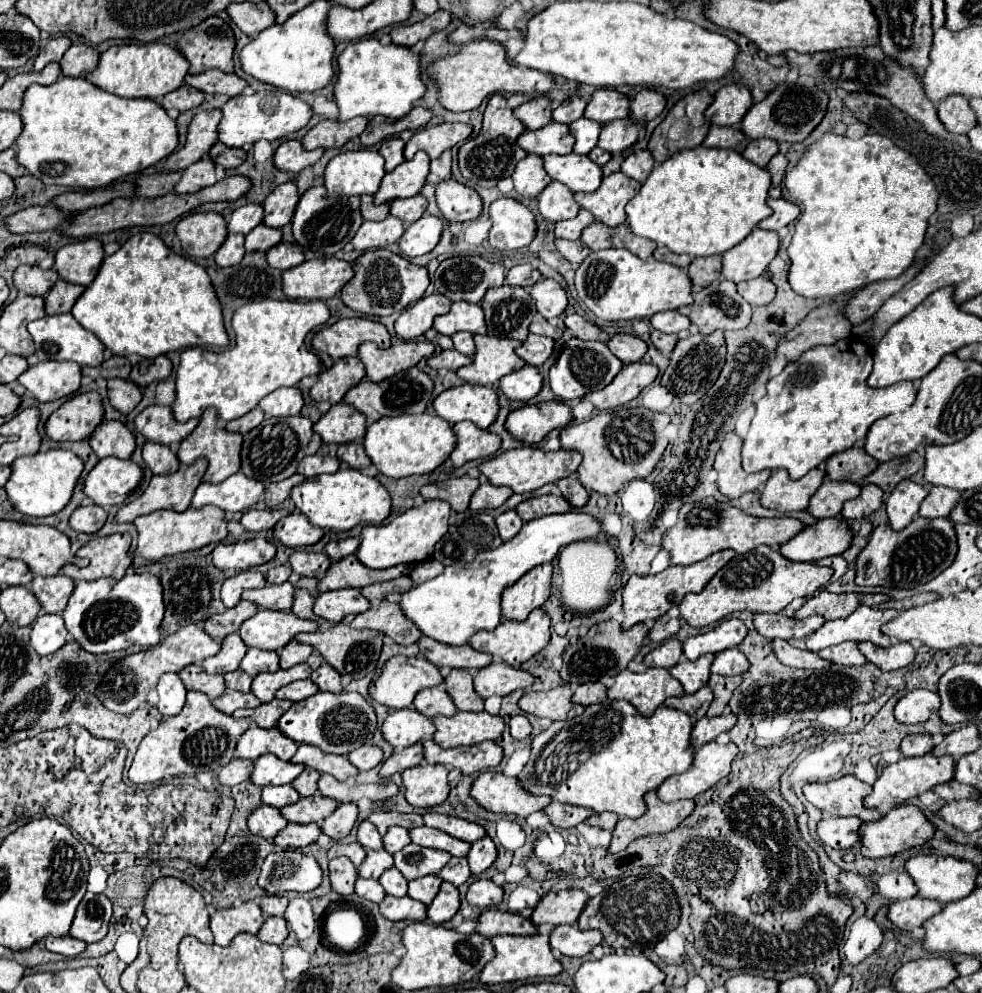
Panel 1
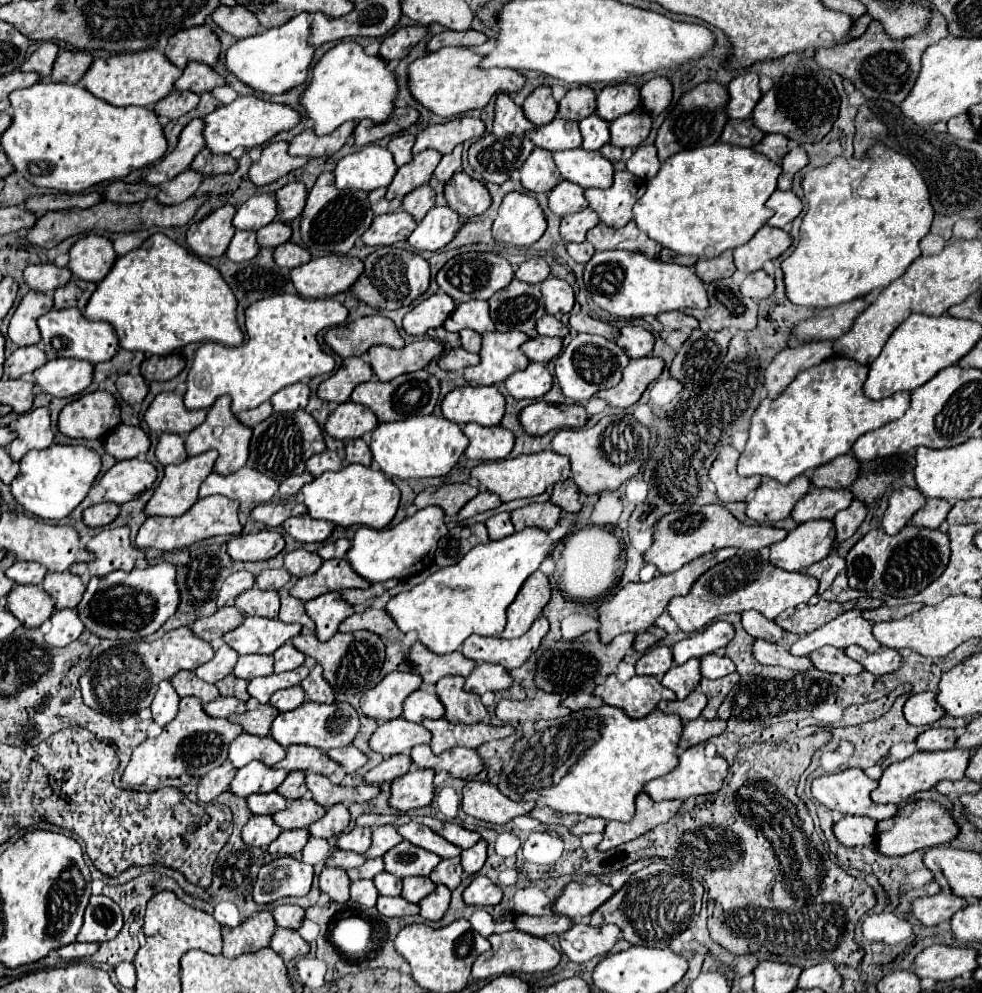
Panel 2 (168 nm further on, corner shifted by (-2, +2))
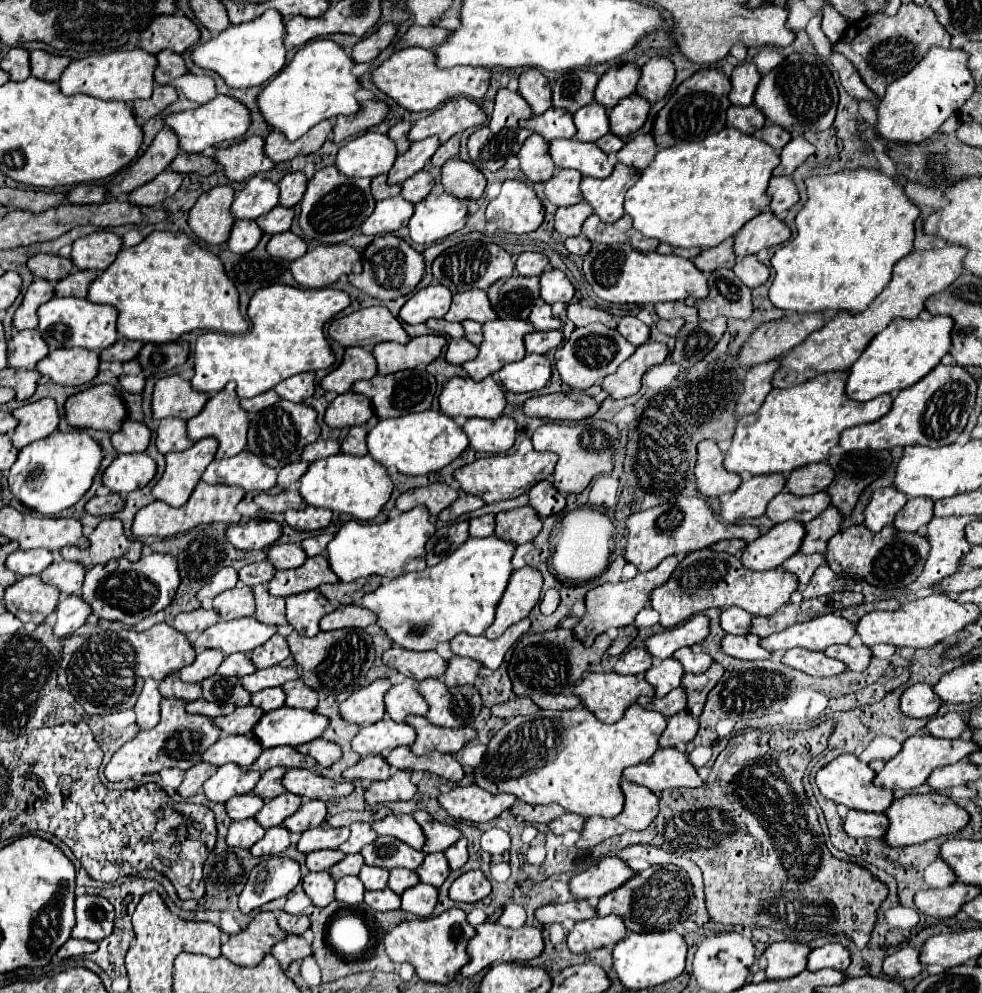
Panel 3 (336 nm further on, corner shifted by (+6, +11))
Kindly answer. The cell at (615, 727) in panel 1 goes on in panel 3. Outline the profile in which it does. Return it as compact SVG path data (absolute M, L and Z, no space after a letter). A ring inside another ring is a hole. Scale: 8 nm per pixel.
M581 704L579 708L573 708L573 710L539 710L535 716L515 716L515 718L507 720L507 724L491 738L483 762L475 768L475 782L477 782L481 788L485 788L487 792L491 792L491 794L509 792L509 794L517 796L519 800L523 800L523 802L527 802L527 804L551 804L551 802L557 802L557 804L561 804L567 812L581 814L583 818L589 818L589 816L595 816L595 814L605 816L605 818L613 818L613 816L617 816L617 814L623 810L623 802L625 802L625 796L623 796L621 784L619 784L623 770L625 770L627 766L637 766L637 764L643 764L643 762L649 762L649 760L651 760L651 756L659 750L659 738L661 738L665 726L667 726L667 720L665 720L663 714L659 714L659 712L655 712L655 710L645 710L645 708L639 706L639 704L633 704L631 708L627 708L625 716L623 716L619 722L613 722L613 724L601 722L601 720L599 720L587 706L583 706L583 704Z

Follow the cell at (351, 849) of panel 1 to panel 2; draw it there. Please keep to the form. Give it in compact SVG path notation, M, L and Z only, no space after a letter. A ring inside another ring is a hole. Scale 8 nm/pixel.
M335 849L327 861L325 861L325 867L339 867L339 869L353 869L353 867L359 867L363 865L365 859L363 855L357 855L357 853L351 853L351 851L341 851L341 849Z

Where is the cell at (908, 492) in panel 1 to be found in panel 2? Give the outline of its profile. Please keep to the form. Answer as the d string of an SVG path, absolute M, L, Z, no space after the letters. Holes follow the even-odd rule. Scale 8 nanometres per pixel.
M899 487L889 495L889 507L883 515L883 531L887 535L897 535L913 517L919 507L925 505L925 497L919 493L919 489L911 487Z

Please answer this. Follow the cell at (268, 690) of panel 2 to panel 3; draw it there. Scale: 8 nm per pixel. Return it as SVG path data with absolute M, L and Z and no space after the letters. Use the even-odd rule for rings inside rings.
M271 666L271 668L257 670L257 672L241 678L241 682L243 682L247 692L255 694L255 692L271 688L271 686L281 686L287 680L293 680L293 678L299 678L299 676L301 676L299 666L289 666L289 668L285 668L285 666Z

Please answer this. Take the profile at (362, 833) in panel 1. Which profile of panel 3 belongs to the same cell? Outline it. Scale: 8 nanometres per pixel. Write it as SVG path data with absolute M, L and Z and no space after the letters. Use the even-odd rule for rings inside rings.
M319 826L315 830L303 832L303 838L299 840L297 848L301 852L313 852L313 850L325 850L325 848L339 848L349 838L349 828L331 828L331 826Z

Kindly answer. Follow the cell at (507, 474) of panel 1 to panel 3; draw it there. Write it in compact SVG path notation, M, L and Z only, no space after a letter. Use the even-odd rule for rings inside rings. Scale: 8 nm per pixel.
M529 452L529 454L497 454L475 460L459 470L455 470L455 480L461 484L461 490L467 494L475 494L485 500L485 504L517 498L523 492L529 492L537 482L549 480L553 476L557 464L557 456L553 452Z

